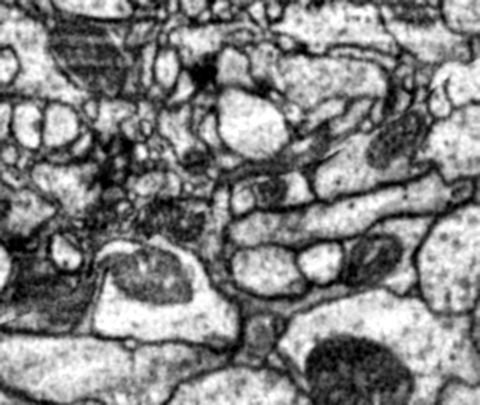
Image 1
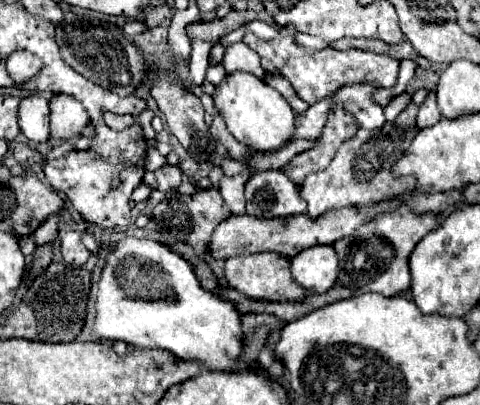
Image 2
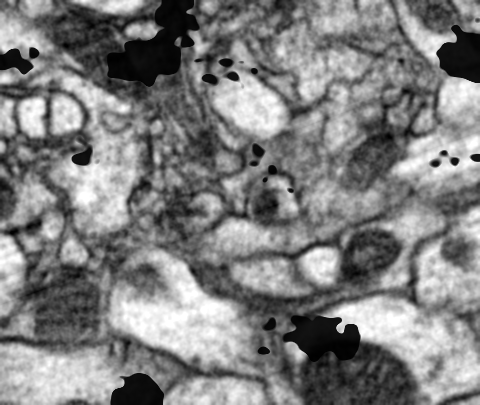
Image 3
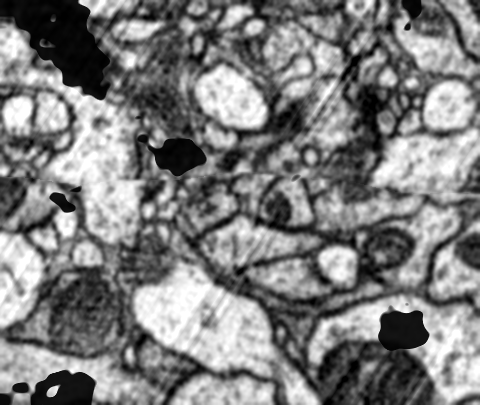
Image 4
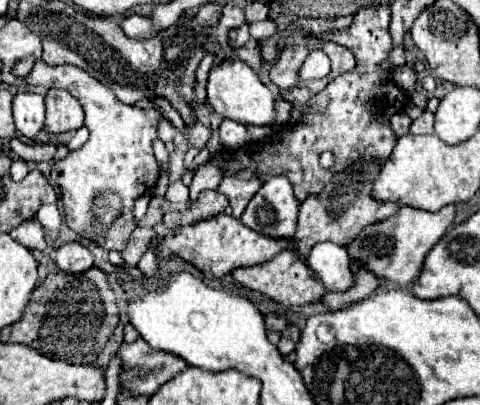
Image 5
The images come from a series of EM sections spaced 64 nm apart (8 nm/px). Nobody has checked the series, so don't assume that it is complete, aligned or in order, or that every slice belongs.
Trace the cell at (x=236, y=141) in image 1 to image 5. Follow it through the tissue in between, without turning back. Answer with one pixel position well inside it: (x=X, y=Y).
(x=233, y=88)

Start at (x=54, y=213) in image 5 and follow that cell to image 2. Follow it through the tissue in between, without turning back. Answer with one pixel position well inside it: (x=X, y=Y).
(x=49, y=231)

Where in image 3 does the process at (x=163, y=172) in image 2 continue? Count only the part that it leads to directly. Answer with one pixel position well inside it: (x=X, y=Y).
(x=175, y=182)

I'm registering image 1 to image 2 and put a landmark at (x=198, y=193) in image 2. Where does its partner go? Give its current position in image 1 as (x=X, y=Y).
(x=188, y=198)

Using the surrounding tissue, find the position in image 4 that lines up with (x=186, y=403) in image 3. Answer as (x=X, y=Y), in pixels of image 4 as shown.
(x=199, y=403)

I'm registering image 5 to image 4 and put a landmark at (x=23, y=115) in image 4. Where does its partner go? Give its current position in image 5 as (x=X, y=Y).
(x=36, y=115)

